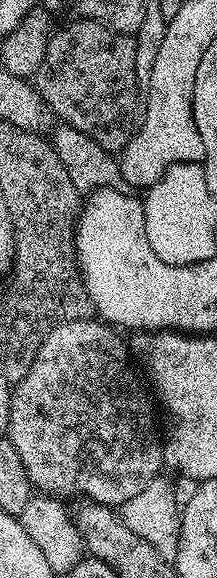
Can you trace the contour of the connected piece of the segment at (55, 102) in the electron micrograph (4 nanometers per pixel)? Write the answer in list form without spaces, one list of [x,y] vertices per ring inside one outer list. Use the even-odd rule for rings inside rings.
[[[89,18],[76,20],[70,26],[56,31],[49,39],[45,65],[39,68],[35,75],[35,85],[38,94],[46,107],[54,115],[61,117],[66,126],[75,128],[79,133],[91,136],[99,148],[110,152],[124,151],[125,146],[133,139],[135,119],[139,114],[139,83],[135,76],[136,41],[130,35],[121,34],[102,22],[92,22]]]

